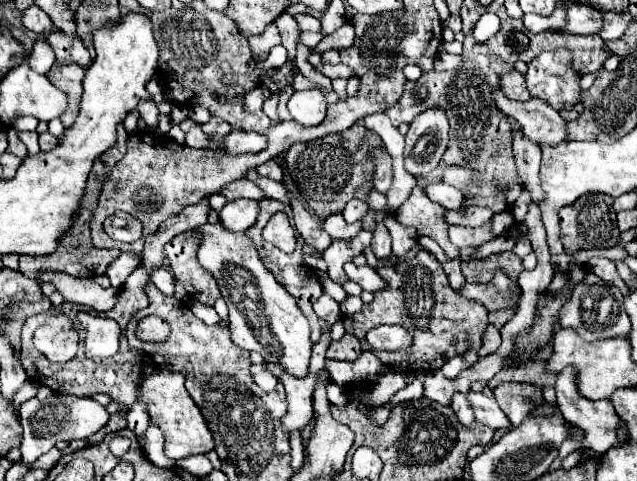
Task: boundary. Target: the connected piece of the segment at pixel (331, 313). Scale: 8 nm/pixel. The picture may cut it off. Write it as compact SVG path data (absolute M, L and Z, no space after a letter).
M323 293L315 303L313 303L313 311L317 313L317 317L323 317L329 325L335 323L337 319L341 319L341 309L339 309L339 303L329 297L327 293Z

